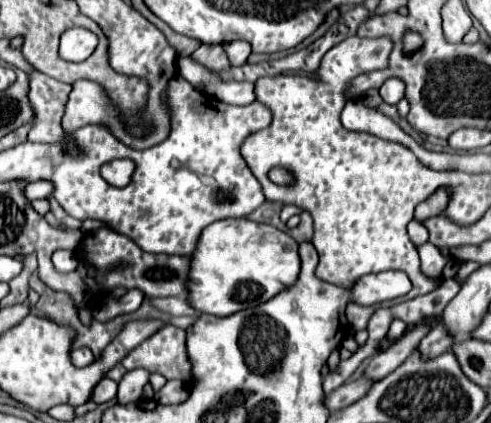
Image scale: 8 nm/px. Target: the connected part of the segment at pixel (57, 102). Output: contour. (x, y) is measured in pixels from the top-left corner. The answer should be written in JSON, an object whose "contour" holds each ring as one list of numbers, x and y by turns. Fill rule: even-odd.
{"contour":[[41,72,31,74,29,82,31,82,29,98,35,108,35,120,29,132,29,140,39,144,55,142,65,150,67,156,73,156,77,152,77,144,69,140,69,132,61,126,71,84,59,82]]}

